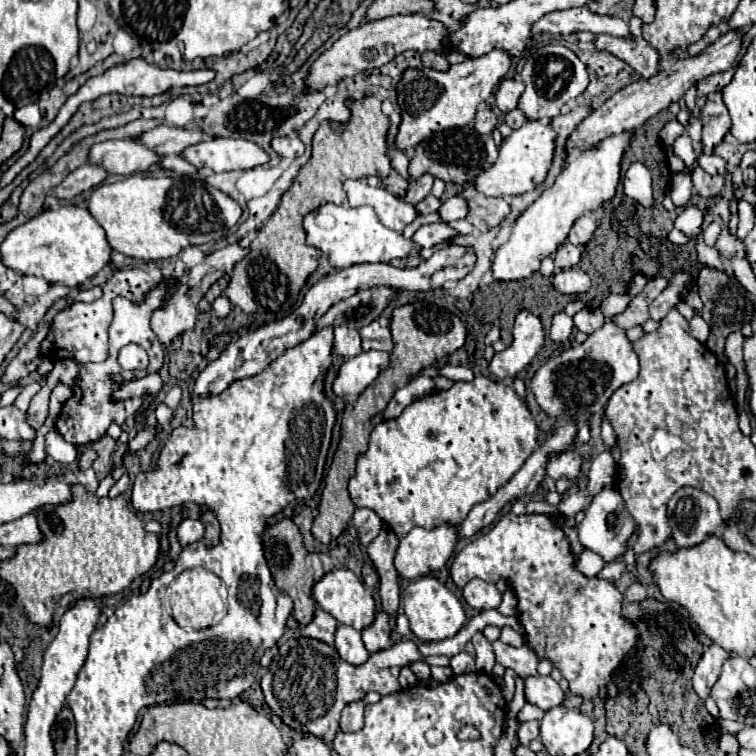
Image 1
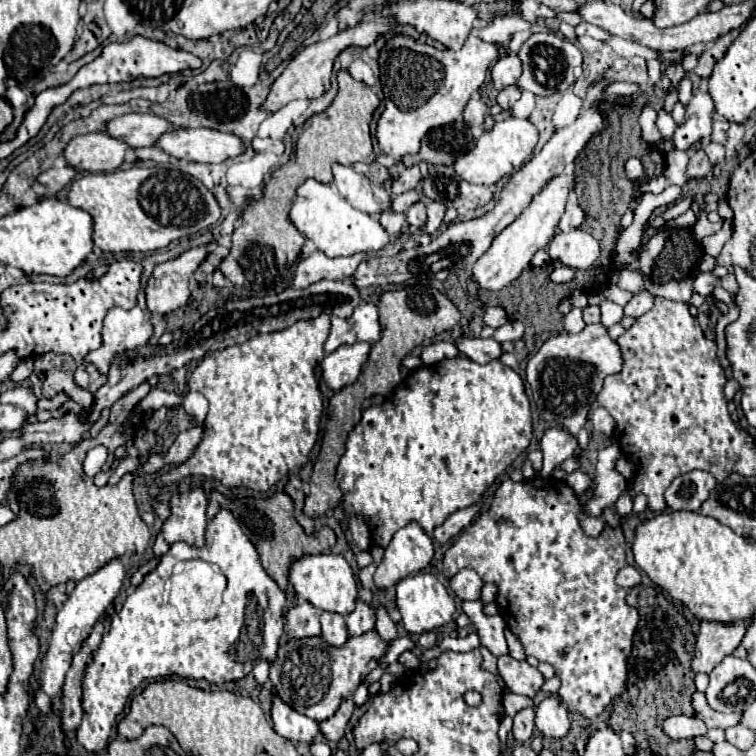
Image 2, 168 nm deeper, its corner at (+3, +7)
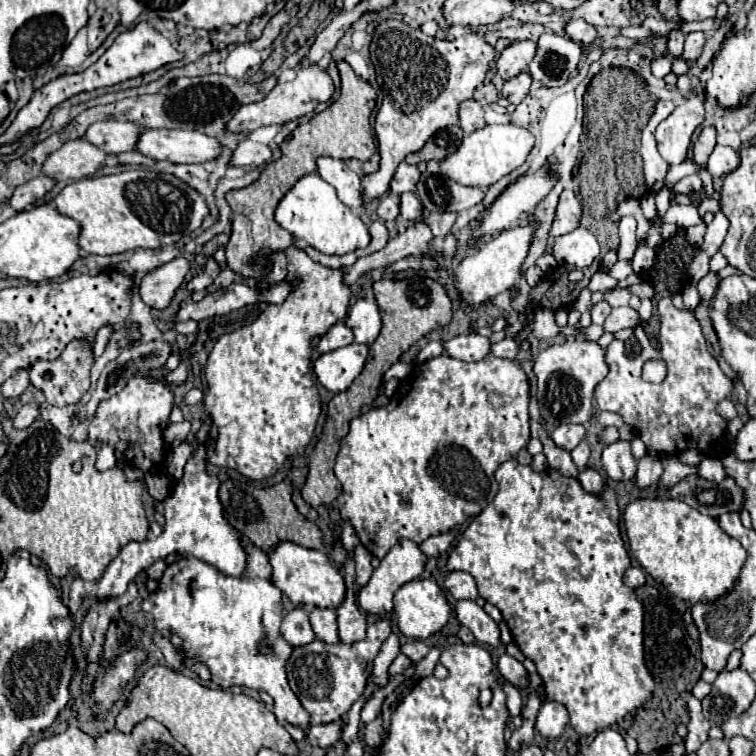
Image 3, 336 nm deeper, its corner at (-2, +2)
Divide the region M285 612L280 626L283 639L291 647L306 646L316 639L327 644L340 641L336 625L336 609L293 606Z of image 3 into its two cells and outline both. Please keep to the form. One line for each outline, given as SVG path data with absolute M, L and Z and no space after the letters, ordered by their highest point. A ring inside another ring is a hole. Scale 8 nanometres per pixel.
M293 606L289 609L293 610L285 612L280 626L283 639L291 644L291 647L306 646L307 643L315 641L309 608Z
M309 608L310 621L316 639L327 644L335 644L340 641L338 625L336 625L336 609L333 608Z

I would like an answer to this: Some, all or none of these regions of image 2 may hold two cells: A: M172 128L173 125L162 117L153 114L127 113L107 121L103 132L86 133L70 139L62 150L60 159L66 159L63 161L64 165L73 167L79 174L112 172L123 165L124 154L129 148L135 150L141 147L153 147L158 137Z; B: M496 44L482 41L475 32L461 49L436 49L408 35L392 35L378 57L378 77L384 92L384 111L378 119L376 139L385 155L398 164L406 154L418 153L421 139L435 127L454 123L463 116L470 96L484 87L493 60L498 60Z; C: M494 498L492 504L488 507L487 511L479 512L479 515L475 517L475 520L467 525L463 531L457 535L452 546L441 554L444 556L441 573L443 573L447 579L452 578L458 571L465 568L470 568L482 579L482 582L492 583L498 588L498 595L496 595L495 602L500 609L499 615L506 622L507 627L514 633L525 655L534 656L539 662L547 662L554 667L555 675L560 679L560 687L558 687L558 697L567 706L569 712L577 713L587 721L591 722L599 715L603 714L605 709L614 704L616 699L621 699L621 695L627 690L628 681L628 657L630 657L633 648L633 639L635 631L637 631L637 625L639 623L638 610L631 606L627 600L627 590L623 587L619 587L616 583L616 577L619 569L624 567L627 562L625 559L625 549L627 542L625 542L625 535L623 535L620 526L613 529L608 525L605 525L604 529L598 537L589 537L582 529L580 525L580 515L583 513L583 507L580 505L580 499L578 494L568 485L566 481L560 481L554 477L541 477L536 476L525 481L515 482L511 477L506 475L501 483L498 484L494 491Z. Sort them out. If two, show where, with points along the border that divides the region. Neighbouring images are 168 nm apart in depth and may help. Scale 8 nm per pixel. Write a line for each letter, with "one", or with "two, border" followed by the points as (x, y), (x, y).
A: two, border (103, 132), (121, 140), (128, 148)
B: one
C: one

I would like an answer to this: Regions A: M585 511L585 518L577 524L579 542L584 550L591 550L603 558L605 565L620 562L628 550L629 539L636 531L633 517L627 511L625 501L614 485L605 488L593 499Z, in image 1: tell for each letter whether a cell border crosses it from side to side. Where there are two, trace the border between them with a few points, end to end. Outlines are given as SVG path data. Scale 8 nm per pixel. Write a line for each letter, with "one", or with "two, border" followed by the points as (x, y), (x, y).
A: one

